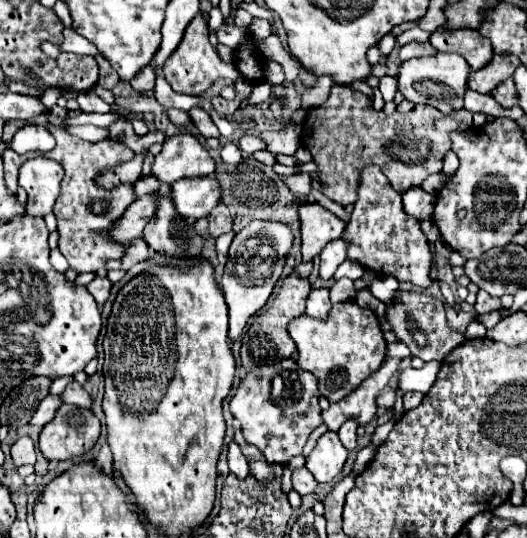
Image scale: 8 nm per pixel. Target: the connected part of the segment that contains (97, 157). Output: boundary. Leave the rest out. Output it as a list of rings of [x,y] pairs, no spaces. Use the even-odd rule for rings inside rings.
[[[46,114],[32,119],[37,119],[37,124],[45,126],[48,131],[54,135],[54,139],[56,139],[56,147],[54,147],[52,151],[40,153],[40,155],[48,155],[50,159],[58,161],[58,163],[62,165],[62,169],[64,169],[62,191],[60,191],[60,197],[58,197],[58,201],[56,201],[56,205],[54,205],[54,215],[56,215],[56,219],[58,219],[58,233],[60,233],[60,247],[58,247],[58,249],[60,249],[60,253],[66,257],[68,265],[70,265],[72,269],[76,269],[78,273],[88,273],[88,271],[96,273],[100,267],[106,265],[108,259],[120,259],[120,257],[122,257],[126,245],[116,243],[116,241],[110,241],[110,239],[106,237],[106,231],[108,231],[108,227],[112,225],[112,221],[116,221],[116,219],[124,213],[124,209],[134,201],[134,189],[132,189],[132,185],[116,185],[114,189],[104,189],[104,187],[96,185],[96,177],[98,177],[104,169],[108,169],[108,167],[116,167],[116,165],[120,165],[120,163],[124,163],[124,161],[130,161],[130,159],[134,157],[134,153],[132,153],[126,145],[122,145],[122,143],[118,143],[118,141],[114,141],[114,139],[110,139],[110,137],[108,137],[108,139],[102,139],[102,141],[98,141],[98,143],[90,143],[90,141],[82,141],[82,139],[78,139],[78,137],[72,137],[72,135],[68,135],[62,127],[52,127],[52,124],[47,120]]]

